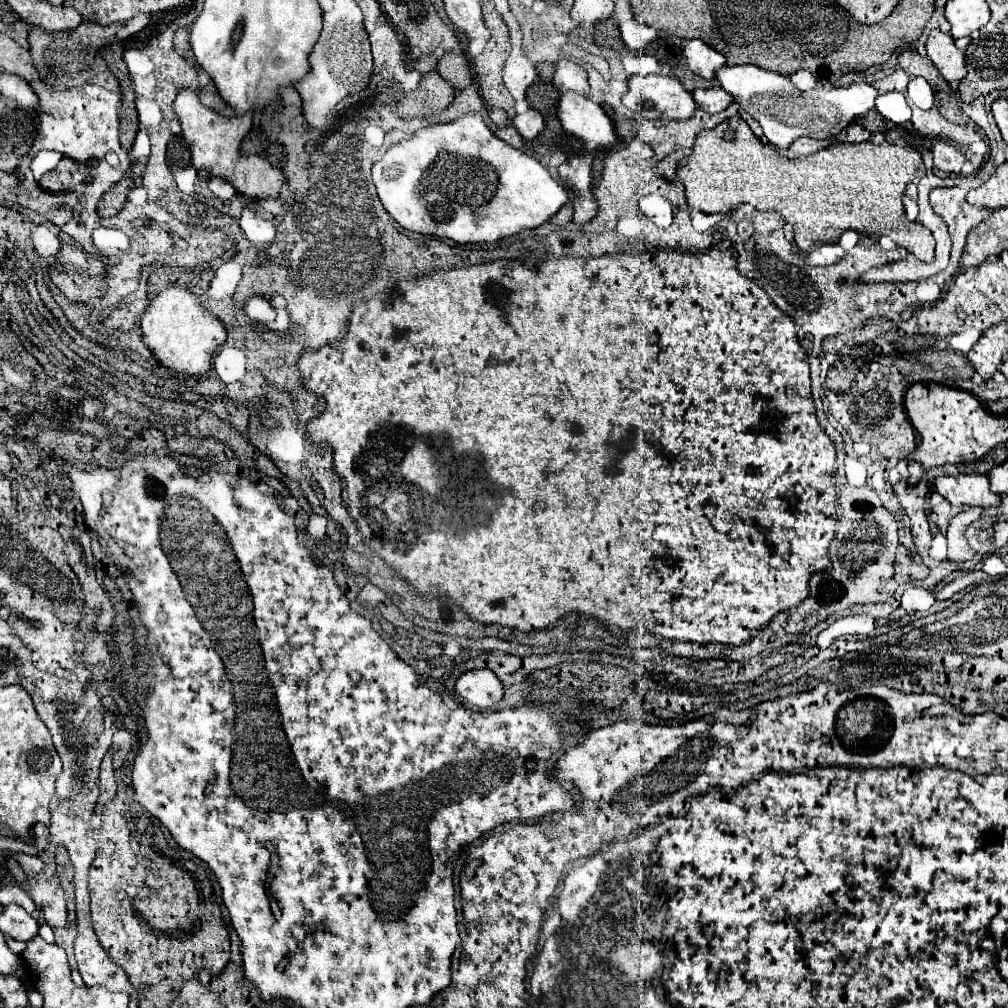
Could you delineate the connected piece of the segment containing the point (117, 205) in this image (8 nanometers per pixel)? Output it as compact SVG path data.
M125 177L115 187L111 187L111 191L107 195L103 195L101 201L97 203L97 215L99 217L113 217L113 215L117 215L121 211L123 203L127 201L127 193L129 193L131 185L133 185L133 179Z

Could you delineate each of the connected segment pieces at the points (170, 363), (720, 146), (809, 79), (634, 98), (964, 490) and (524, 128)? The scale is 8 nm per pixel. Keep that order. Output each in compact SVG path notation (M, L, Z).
M185 287L163 289L145 309L143 321L143 341L163 367L173 371L175 375L207 377L211 373L211 359L215 351L225 343L227 331L217 317L211 317L211 313L205 311L205 307L201 307L199 299L191 291L187 291Z
M739 115L725 119L715 129L699 131L693 153L687 157L687 163L677 169L677 177L687 191L689 209L703 213L729 213L741 203L751 203L757 211L775 211L789 225L793 225L795 245L801 251L809 251L809 247L817 241L835 243L843 231L851 229L875 239L887 235L897 243L897 247L903 247L921 261L931 263L935 259L935 239L929 229L907 219L901 203L905 185L917 183L923 175L925 165L921 161L921 153L893 143L837 143L803 159L787 159L781 157L771 145L763 145Z
M801 69L801 71L793 73L789 79L791 79L793 85L799 87L799 89L813 89L813 87L815 87L815 77L813 77L811 71L807 71L807 69Z
M649 73L629 79L629 91L623 95L623 105L645 119L675 119L693 117L697 105L689 91L669 75Z
M957 475L957 477L937 477L935 491L941 493L951 505L967 507L997 507L1001 497L991 493L989 479L985 475Z
M527 109L525 113L515 115L513 125L523 139L535 139L539 135L539 131L543 129L543 117L535 109Z

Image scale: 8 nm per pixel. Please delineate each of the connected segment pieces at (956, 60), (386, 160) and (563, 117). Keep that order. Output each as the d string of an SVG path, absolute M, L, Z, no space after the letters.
M933 29L927 43L927 57L943 73L947 81L961 81L967 75L965 55L955 47L953 37L941 29Z
M465 115L465 117L461 117L457 121L451 121L451 123L437 123L437 125L431 125L431 127L419 129L411 139L405 139L401 143L389 147L385 157L373 165L373 183L377 187L377 193L379 193L379 199L381 199L383 207L387 209L387 213L403 229L409 229L409 231L415 231L415 233L423 233L423 235L441 237L441 239L451 239L455 243L495 243L499 239L503 239L503 237L517 235L517 233L521 233L525 229L535 229L535 227L543 225L545 221L549 221L567 201L567 191L549 175L549 171L537 159L533 159L533 157L525 155L523 151L513 149L505 141L497 139L489 131L489 127L483 123L481 115Z
M565 93L559 101L557 117L567 133L583 139L585 143L593 143L597 147L611 147L617 143L613 123L603 107L581 95Z

